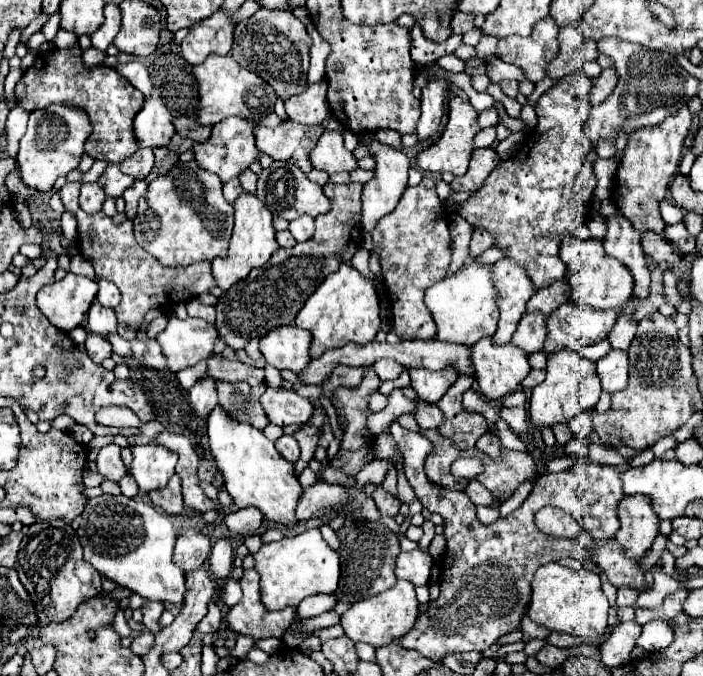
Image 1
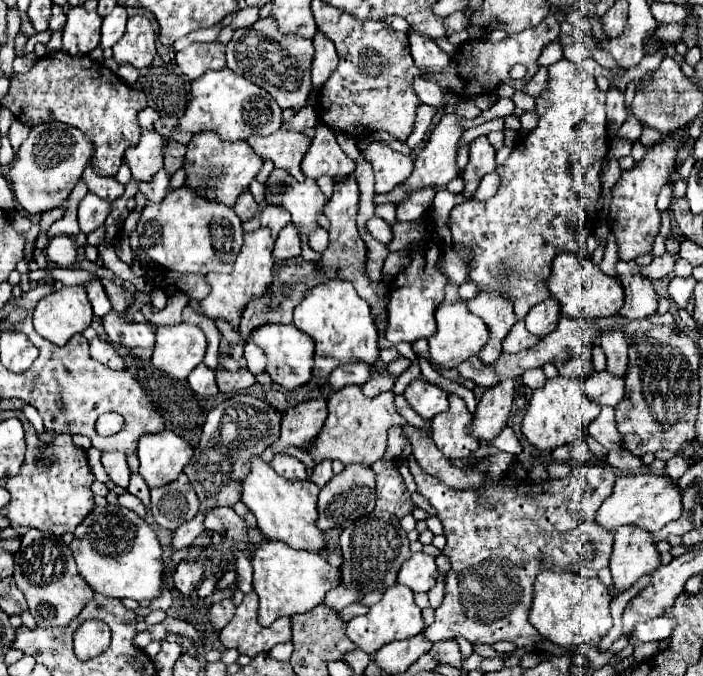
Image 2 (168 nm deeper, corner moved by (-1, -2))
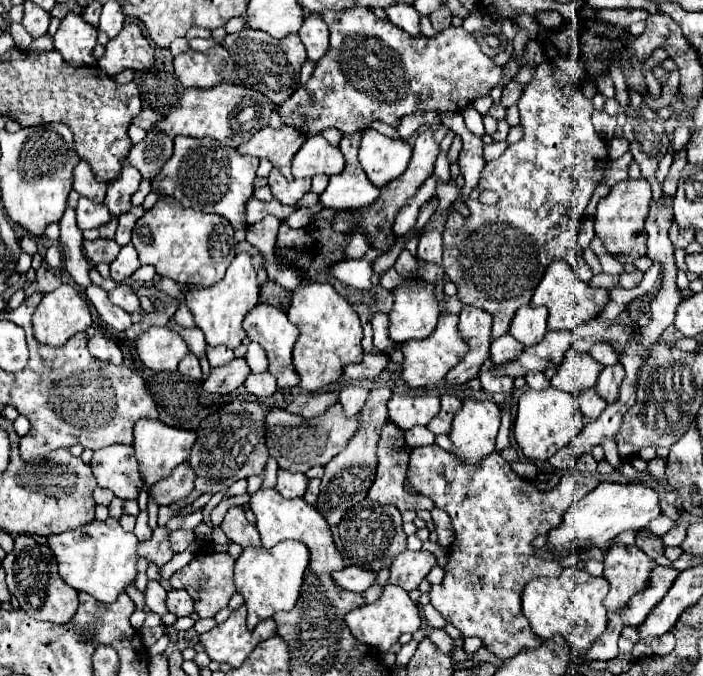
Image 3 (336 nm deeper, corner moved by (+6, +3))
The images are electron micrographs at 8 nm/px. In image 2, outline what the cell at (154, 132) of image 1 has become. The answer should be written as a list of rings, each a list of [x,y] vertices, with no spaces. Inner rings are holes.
[[[154,129],[142,131],[140,143],[126,151],[124,163],[130,167],[132,179],[136,181],[150,181],[164,165],[164,137],[158,135]]]

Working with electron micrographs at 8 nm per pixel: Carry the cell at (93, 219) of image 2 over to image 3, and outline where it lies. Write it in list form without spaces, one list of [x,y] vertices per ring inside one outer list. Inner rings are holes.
[[[81,196],[79,198],[79,206],[77,206],[77,226],[81,230],[87,230],[87,228],[97,228],[97,226],[103,226],[105,222],[109,222],[111,214],[107,210],[105,204],[97,204],[97,202],[91,202],[89,198]]]

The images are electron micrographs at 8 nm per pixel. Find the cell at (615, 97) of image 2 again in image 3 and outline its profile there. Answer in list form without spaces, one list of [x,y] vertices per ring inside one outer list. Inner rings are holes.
[[[593,110],[593,126],[595,126],[595,132],[603,138],[607,138],[607,142],[613,138],[615,134],[615,126],[617,126],[617,118],[615,116],[609,116],[607,112],[603,110]]]

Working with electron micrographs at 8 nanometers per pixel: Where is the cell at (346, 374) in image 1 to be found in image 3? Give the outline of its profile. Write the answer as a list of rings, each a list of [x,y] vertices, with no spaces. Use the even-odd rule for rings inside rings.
[[[365,354],[359,364],[349,364],[343,368],[343,378],[351,378],[351,380],[375,378],[387,366],[387,362],[389,358],[385,354]]]

